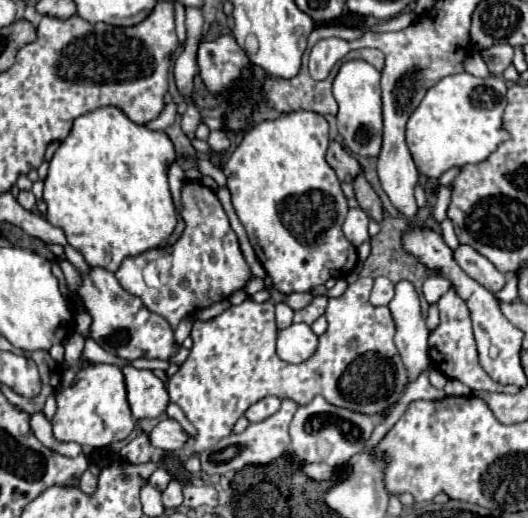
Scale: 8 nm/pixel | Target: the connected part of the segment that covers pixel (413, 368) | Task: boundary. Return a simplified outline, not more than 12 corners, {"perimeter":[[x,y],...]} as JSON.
{"perimeter":[[397,283],[389,309],[411,383],[431,365],[415,287]]}

